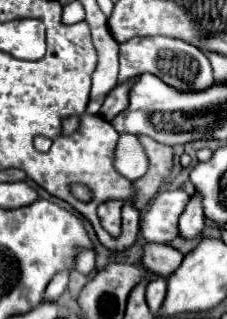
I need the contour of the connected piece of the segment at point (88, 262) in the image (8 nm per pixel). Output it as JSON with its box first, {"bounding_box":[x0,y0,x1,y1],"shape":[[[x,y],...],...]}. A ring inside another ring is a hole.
{"bounding_box":[75,248,95,274],"shape":[[[79,248],[77,256],[75,256],[75,268],[81,274],[89,274],[91,270],[95,270],[95,252],[87,250],[87,248]]]}

